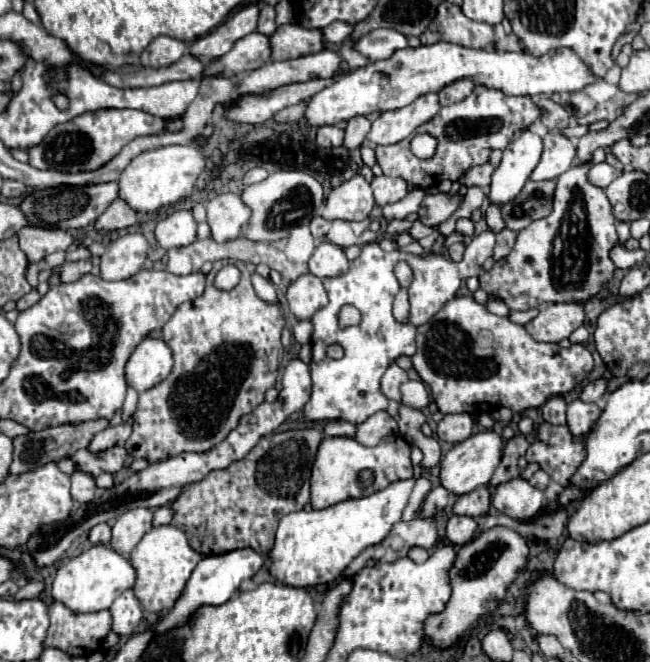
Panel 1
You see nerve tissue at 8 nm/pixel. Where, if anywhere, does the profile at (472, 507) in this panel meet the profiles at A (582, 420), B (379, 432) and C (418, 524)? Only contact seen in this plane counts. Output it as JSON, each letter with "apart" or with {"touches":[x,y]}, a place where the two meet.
{"A":"apart","B":"apart","C":"apart"}

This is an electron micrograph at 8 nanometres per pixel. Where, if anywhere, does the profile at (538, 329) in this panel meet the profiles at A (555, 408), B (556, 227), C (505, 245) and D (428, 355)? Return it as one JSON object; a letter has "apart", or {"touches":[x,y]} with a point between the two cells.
{"A":"apart","B":{"touches":[561,302]},"C":"apart","D":{"touches":[535,339]}}

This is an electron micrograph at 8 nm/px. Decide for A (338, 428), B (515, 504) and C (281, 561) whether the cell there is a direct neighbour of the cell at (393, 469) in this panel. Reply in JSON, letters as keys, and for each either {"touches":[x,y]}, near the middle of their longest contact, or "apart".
{"A":{"touches":[339,436]},"B":"apart","C":{"touches":[364,496]}}

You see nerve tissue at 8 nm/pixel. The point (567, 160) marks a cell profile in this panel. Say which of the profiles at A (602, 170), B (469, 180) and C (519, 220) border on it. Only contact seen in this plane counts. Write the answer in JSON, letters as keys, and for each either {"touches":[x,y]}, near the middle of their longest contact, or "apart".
{"A":"apart","B":"apart","C":{"touches":[542,180]}}

